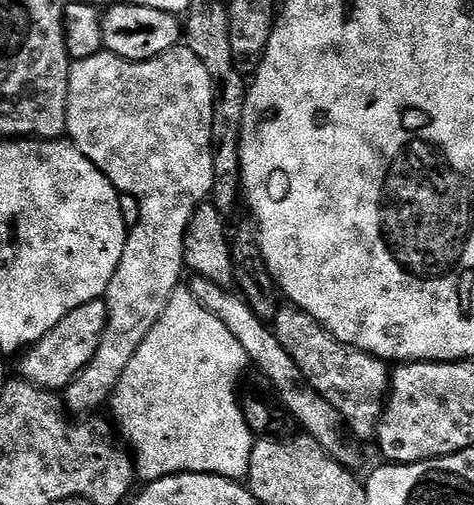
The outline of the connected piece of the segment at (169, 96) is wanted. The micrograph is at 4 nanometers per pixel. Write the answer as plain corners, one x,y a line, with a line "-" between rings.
180,44
176,46
174,50
165,52
161,56
157,56
148,62
130,62
124,58
117,57
116,54
100,52
89,56
88,59
76,61
71,67
66,137
113,183
116,190
122,192
124,195
132,194
132,196
139,201
139,219
133,222
133,225
130,227
127,243
125,244
125,252
121,252
121,264
117,264
117,272
113,272
113,280
109,280
109,288
105,295
107,323
105,324
103,339
97,348
97,352
93,352
93,360
89,360
89,364
85,364
85,368
70,382
65,391
65,406
72,415
83,416
88,412
98,411
95,409
97,409
102,402
104,405
104,403
110,399
116,384
119,383
121,376
125,372
125,368
129,368
129,360
133,360
137,348
141,348
141,344
145,340
145,336
149,336
153,324
157,320
161,320
161,312
165,312
165,308
169,304
173,292
180,289
181,282
179,282
179,277
185,274
183,264
183,241
185,240
185,232
189,228
189,220
193,220
193,212
198,206
204,205
204,203
208,201
211,189
213,188
212,128
213,83
211,82
209,72
205,72
201,60
197,60
197,56
193,56
193,52
187,49
186,45

